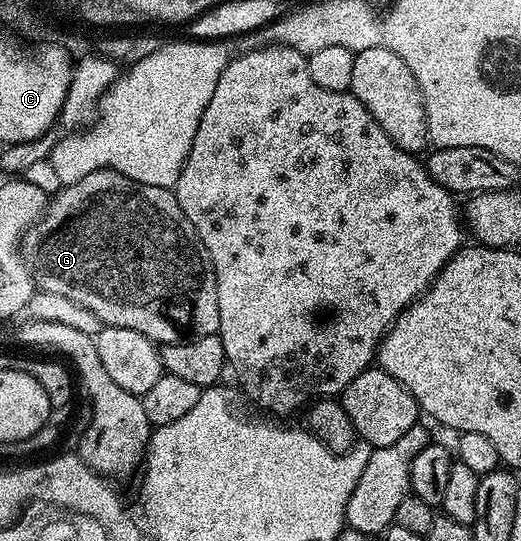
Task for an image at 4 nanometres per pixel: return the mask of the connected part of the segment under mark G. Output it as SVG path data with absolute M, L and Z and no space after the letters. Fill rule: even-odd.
M108 168L97 170L93 174L85 174L81 182L64 184L58 189L56 196L52 195L47 201L47 209L42 216L23 233L21 251L23 263L31 269L31 276L35 279L36 289L49 294L61 294L64 298L71 298L77 306L85 306L85 310L93 310L104 326L125 326L129 330L137 330L145 334L156 345L182 344L185 340L194 340L201 336L213 336L219 331L219 311L217 310L217 278L211 265L209 254L197 234L197 230L185 218L181 206L177 202L174 191L161 186L145 186L123 176L120 172L113 172Z

